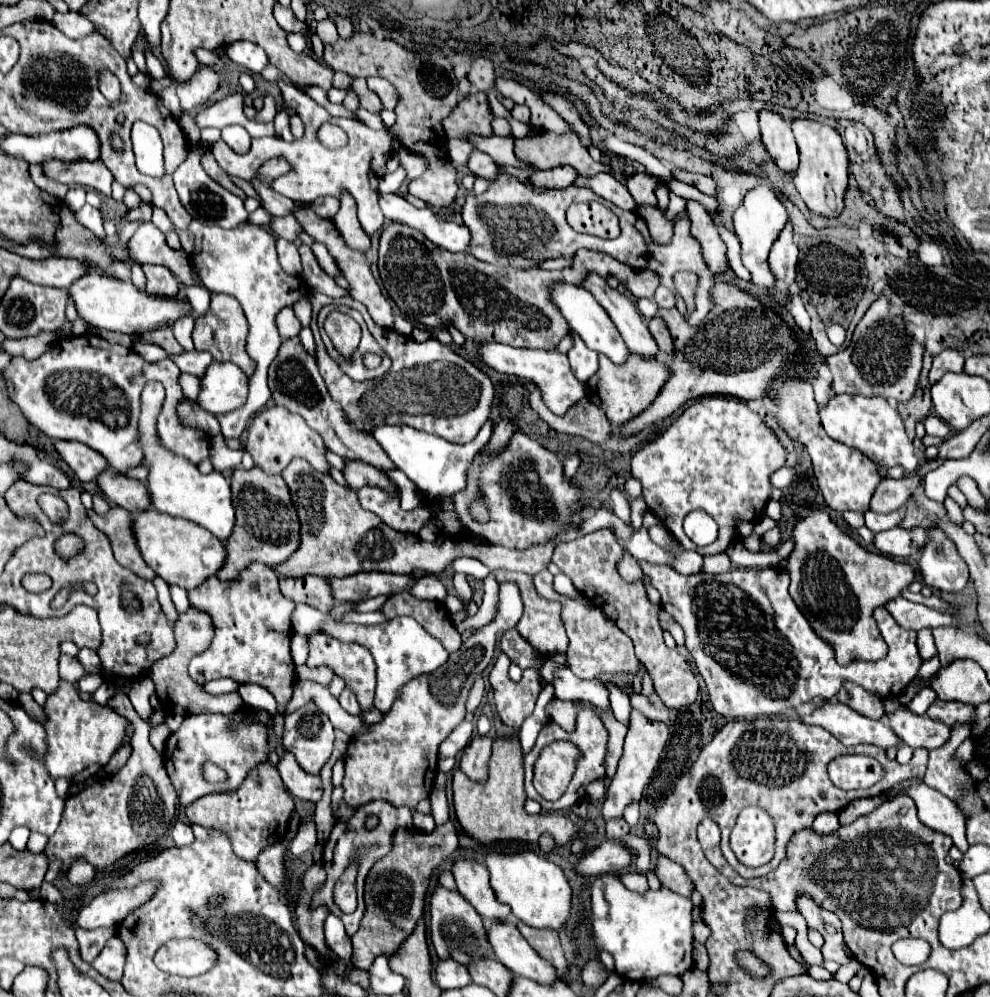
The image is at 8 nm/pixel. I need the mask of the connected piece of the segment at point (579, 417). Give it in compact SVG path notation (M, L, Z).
M536 389L535 393L529 394L527 403L557 433L579 435L579 437L585 437L585 439L593 441L595 445L605 445L611 439L609 437L611 423L609 423L605 411L601 411L601 407L597 407L586 397L582 399L582 409L575 409L573 407L573 409L567 411L565 417L557 417L555 413L551 413L545 407L541 392L538 389Z

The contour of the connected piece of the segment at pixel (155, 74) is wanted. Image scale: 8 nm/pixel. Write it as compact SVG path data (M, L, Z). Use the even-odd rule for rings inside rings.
M145 51L145 63L147 63L147 71L153 79L161 79L165 77L165 71L163 71L163 65L161 61L151 53L151 51Z

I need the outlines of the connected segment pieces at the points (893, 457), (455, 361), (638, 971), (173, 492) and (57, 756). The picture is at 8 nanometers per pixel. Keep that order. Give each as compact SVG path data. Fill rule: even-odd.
M833 395L827 405L819 407L819 415L821 415L821 425L823 425L823 429L827 431L829 437L833 437L835 441L845 443L847 447L859 449L863 455L867 455L879 467L901 465L905 469L905 473L909 473L909 475L913 471L917 471L919 457L915 455L915 447L913 447L913 443L909 441L909 437L905 433L899 411L889 401L885 401L881 397L863 397L863 395Z
M351 301L349 307L361 311L371 335L391 357L393 365L389 373L385 373L385 377L381 377L379 381L363 383L349 381L349 377L341 373L339 367L333 371L323 371L323 381L329 389L329 395L343 407L347 419L367 435L369 427L389 423L409 425L419 431L435 433L443 439L449 439L451 443L469 443L489 419L489 409L495 401L491 379L437 339L417 343L393 329L381 329L379 325L375 325L363 303Z
M601 875L591 885L593 941L615 959L615 971L629 981L657 979L663 973L683 975L693 967L693 903L667 887L645 895L625 889L617 875Z
M149 383L141 395L143 413L139 419L139 431L141 431L139 441L145 449L145 465L149 467L147 489L151 493L153 507L171 517L189 519L189 521L209 529L221 541L225 541L231 535L233 525L235 525L235 507L233 507L233 499L231 499L229 479L219 471L201 475L197 471L197 465L193 465L187 459L177 457L171 451L167 451L165 447L161 447L161 443L157 441L157 435L155 435L155 419L161 411L163 397L165 397L165 391L163 391L161 383Z
M61 681L59 689L47 697L45 703L45 731L49 751L45 757L49 775L53 779L67 777L71 783L81 783L83 775L95 775L99 767L105 767L113 753L123 745L129 719L117 715L107 705L97 705L91 701L81 701L77 689L69 681Z

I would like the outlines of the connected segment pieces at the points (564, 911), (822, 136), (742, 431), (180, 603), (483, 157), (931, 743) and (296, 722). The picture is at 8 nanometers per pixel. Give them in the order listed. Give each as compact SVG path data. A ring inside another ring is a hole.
M495 849L485 859L487 869L491 873L491 887L501 903L507 903L513 915L525 921L531 927L545 927L553 931L561 931L571 917L571 887L563 875L563 871L533 851L521 853L497 853Z
M795 119L791 123L801 163L797 173L793 175L793 183L805 201L805 205L823 217L839 217L845 207L845 191L849 185L849 157L839 133L823 123L809 119Z
M703 397L691 403L685 413L655 441L639 449L631 459L631 475L643 485L643 499L649 511L671 531L671 535L691 551L701 555L723 553L737 539L737 519L755 521L763 515L765 503L771 493L769 475L783 467L785 449L771 429L767 429L759 415L749 411L745 401L727 401L721 397ZM695 509L705 509L719 525L719 537L707 547L691 545L691 539L683 531L683 519Z
M171 587L171 599L173 599L179 613L185 613L189 609L189 605L191 605L189 597L187 597L187 591L183 591L181 587Z
M477 149L471 153L467 167L475 177L483 177L483 179L491 179L491 181L497 177L497 163L487 153L481 153Z
M899 707L893 715L887 715L887 723L905 745L921 747L927 751L943 747L951 735L951 729L945 727L945 723L931 721L925 715L913 715L905 707Z
M313 703L285 715L283 747L289 749L303 771L317 775L333 751L333 725Z

